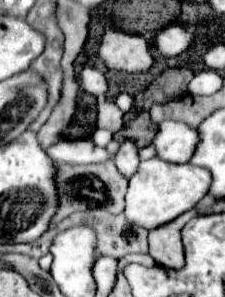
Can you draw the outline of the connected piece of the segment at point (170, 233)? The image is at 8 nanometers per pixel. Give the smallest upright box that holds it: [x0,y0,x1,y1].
[149,209,199,269]

